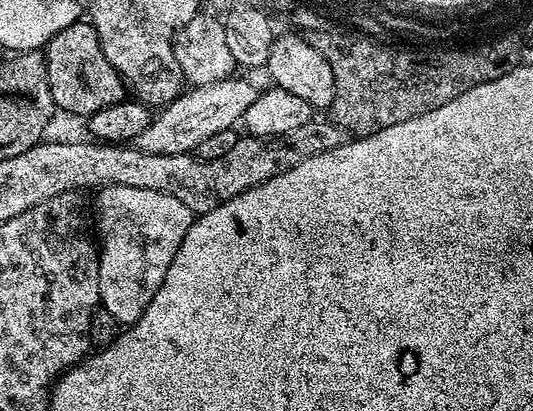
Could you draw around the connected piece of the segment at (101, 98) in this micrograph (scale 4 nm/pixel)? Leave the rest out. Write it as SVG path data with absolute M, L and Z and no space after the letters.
M77 20L57 33L45 47L48 65L48 85L51 89L54 106L65 112L88 119L100 109L124 102L127 85L124 76L118 74L103 53L101 38L98 37L92 22Z

